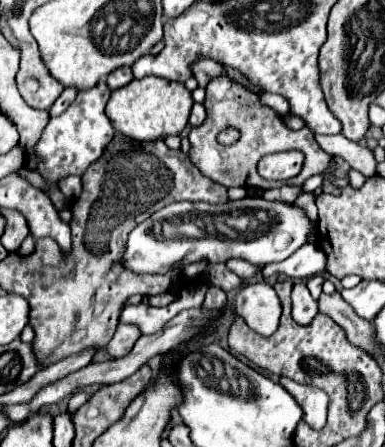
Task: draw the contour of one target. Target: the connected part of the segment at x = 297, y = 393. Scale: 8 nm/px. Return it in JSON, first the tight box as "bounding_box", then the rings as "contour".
{"bounding_box":[280,377,330,429],"contour":[[[288,377],[280,379],[280,385],[298,401],[298,405],[304,411],[304,421],[314,427],[314,429],[322,429],[326,425],[326,415],[328,415],[328,403],[330,397],[312,385],[300,385]]]}

